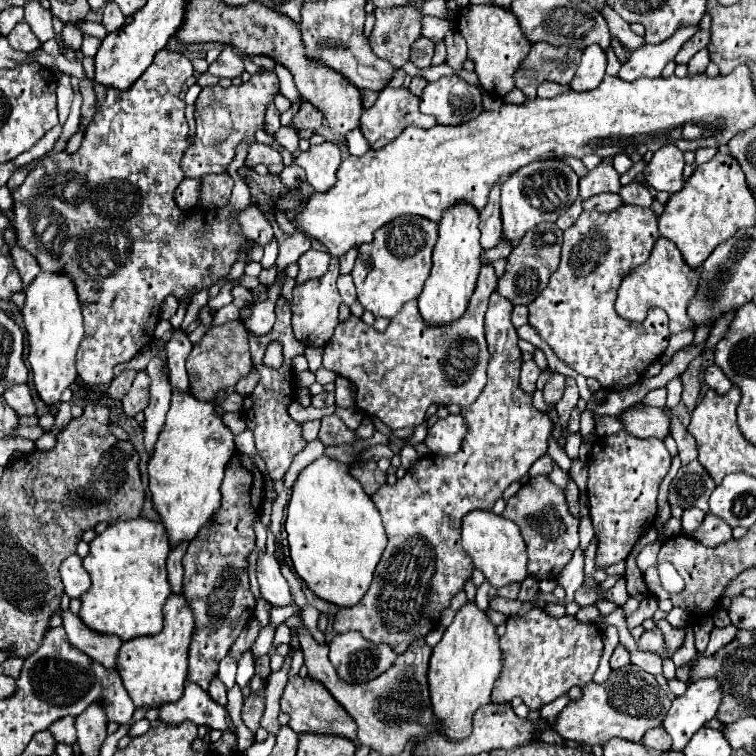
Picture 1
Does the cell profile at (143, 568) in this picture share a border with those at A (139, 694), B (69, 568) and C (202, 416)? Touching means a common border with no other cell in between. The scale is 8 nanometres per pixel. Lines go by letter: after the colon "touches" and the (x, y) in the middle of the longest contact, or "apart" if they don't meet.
A: touches (162, 627)
B: touches (89, 577)
C: touches (166, 532)

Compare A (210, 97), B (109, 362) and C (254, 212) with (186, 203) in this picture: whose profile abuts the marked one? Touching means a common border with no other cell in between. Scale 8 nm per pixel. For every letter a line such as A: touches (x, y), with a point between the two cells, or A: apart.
A: touches (192, 177)
B: touches (174, 199)
C: apart

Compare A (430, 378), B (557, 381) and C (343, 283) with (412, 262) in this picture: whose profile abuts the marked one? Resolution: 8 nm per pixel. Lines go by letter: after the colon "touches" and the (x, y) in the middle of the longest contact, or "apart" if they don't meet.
A: touches (402, 307)
B: apart
C: touches (354, 286)

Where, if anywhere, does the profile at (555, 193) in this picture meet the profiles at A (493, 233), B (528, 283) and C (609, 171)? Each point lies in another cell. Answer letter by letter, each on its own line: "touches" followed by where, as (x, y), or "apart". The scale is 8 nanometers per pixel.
A: touches (500, 209)
B: touches (533, 228)
C: touches (579, 188)

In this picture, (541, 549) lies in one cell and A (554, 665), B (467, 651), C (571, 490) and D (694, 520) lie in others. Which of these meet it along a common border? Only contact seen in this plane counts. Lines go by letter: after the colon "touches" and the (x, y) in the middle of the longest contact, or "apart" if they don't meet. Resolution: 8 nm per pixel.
A: apart
B: apart
C: touches (568, 505)
D: apart

